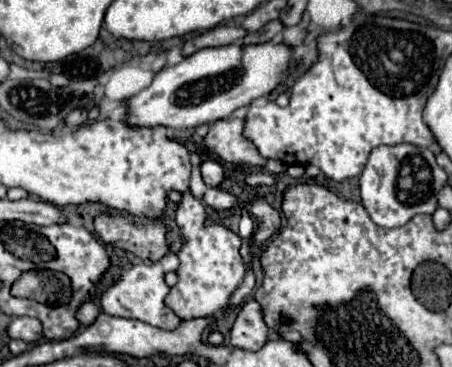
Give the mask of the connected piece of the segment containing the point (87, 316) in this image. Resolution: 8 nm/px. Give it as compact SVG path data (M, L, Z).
M86 300L82 303L82 305L80 305L76 312L76 318L80 319L80 323L82 325L88 326L92 323L92 321L95 321L100 312L100 307L97 307L91 301Z

